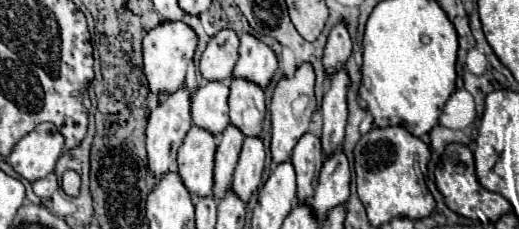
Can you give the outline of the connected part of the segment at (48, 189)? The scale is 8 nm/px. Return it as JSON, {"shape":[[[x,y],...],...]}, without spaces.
{"shape":[[[54,173],[46,175],[44,179],[38,179],[34,183],[34,193],[40,197],[40,199],[50,199],[54,193],[58,191],[58,179]]]}

